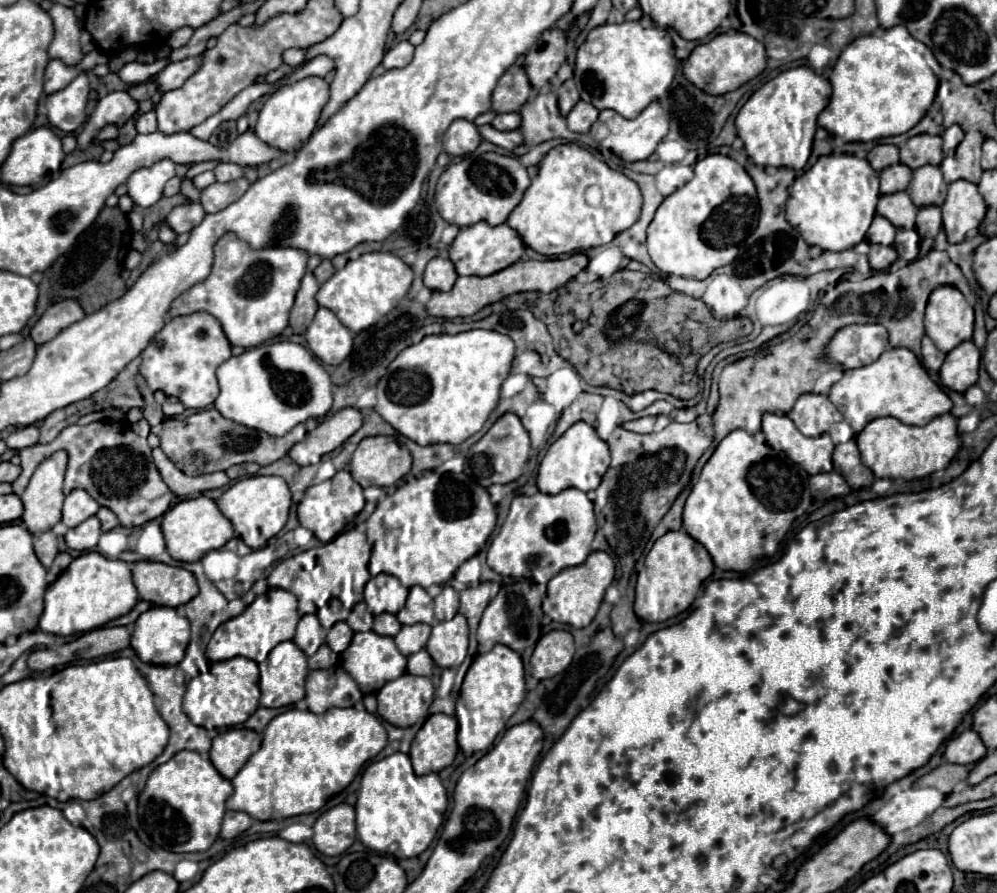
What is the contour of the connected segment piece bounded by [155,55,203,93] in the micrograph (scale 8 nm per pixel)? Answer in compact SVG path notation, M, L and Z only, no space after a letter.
M203 55L187 57L185 61L169 63L169 65L157 75L157 79L155 79L157 85L159 85L159 89L165 93L165 91L171 91L171 89L181 87L181 85L201 67L201 57L203 57Z

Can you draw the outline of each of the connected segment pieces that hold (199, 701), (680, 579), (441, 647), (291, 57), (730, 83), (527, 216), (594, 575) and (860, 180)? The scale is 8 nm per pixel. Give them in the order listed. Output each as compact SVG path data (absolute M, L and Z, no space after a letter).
M233 657L209 667L207 673L199 673L187 683L183 709L185 715L199 727L225 729L247 721L259 707L259 667L247 657Z
M683 529L667 531L655 541L645 559L645 571L639 575L635 587L635 613L639 619L649 623L667 621L693 603L701 583L713 573L713 561L707 549L689 537Z
M455 615L451 621L441 621L433 627L425 649L437 667L459 667L467 655L467 637L465 617Z
M297 47L285 49L285 51L283 51L283 63L291 65L291 67L297 67L297 65L305 63L305 55L307 55L305 49L297 49Z
M731 30L713 37L709 43L697 45L683 63L683 75L701 91L709 95L723 95L757 77L765 69L765 65L767 55L763 43L747 33Z
M563 143L553 147L543 157L543 161L539 163L537 177L527 187L521 203L511 211L507 223L515 231L519 231L525 245L529 245L541 255L553 257L553 255L585 251L591 247L611 243L617 233L629 229L629 225L637 221L637 217L641 215L641 205L643 205L643 197L639 185L633 179L625 177L619 171L613 171L607 163L593 157L587 149L579 147L577 143Z
M595 551L589 555L589 559L581 565L563 569L557 577L553 577L547 583L546 597L542 602L542 610L553 621L573 625L573 627L587 627L605 595L605 589L611 585L615 575L615 563L613 557L605 551Z
M849 154L823 155L791 185L787 221L809 245L817 245L823 251L845 251L865 239L879 195L879 175L867 159Z

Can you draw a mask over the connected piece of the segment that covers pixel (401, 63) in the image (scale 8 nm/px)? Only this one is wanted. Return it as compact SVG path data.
M399 41L399 43L395 43L395 45L385 53L383 67L385 67L385 69L395 69L395 67L405 67L405 65L409 65L409 61L413 59L413 51L415 51L415 47L413 47L409 41Z

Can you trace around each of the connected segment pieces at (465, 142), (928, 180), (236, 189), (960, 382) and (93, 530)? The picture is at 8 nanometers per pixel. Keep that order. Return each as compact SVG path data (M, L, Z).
M457 119L451 123L451 127L443 135L443 149L451 157L461 157L467 153L473 153L481 143L481 135L475 127L475 123L467 119Z
M923 165L913 171L911 185L907 193L911 195L911 201L915 207L927 207L927 205L943 205L947 197L947 183L943 179L943 173L935 165Z
M245 177L229 183L213 183L205 191L201 191L201 205L207 213L217 213L237 201L249 189L249 185L251 183Z
M963 341L957 345L957 349L951 349L943 361L943 367L939 371L941 383L951 389L965 393L971 385L977 383L977 371L979 371L981 353L975 347L973 341Z
M93 515L87 521L83 521L81 525L69 529L67 535L65 535L65 541L75 551L89 551L89 549L93 549L97 545L99 537L101 537L101 523Z

